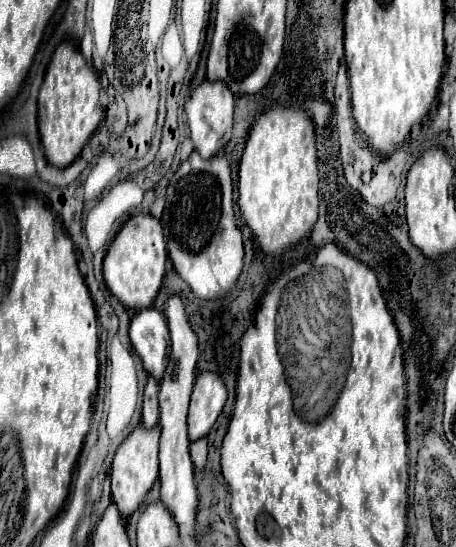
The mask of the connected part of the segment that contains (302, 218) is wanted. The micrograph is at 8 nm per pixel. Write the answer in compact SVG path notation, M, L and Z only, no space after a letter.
M274 105L256 115L240 161L240 213L264 253L278 253L310 233L318 217L314 125L298 105Z

